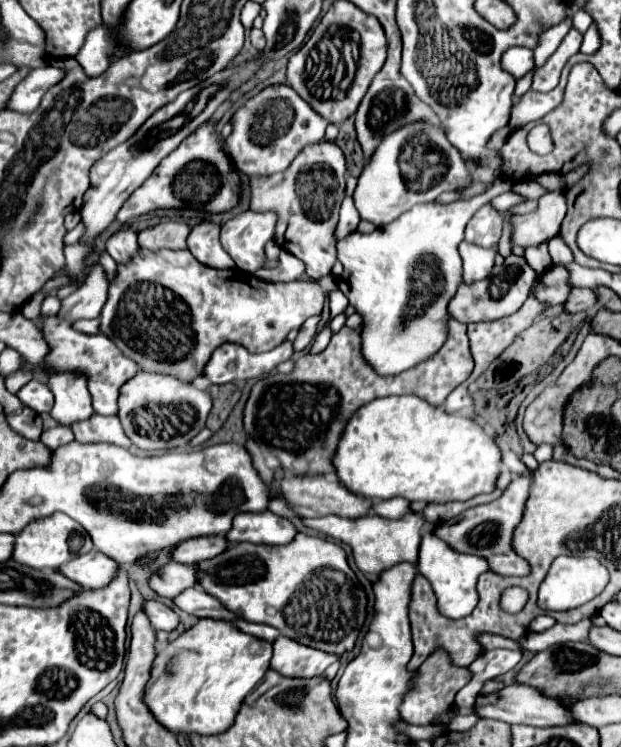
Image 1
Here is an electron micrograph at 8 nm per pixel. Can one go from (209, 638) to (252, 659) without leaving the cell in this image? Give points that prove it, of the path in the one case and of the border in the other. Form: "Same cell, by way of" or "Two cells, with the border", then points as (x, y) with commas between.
Same cell, by way of (234, 661)

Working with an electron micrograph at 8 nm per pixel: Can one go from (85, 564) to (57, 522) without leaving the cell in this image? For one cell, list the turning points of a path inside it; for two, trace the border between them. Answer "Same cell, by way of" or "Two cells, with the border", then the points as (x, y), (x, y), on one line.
Two cells, with the border (58, 571), (63, 564), (67, 564), (67, 562), (71, 561), (74, 557), (79, 557), (79, 554), (88, 553), (88, 551), (91, 551), (94, 548)

